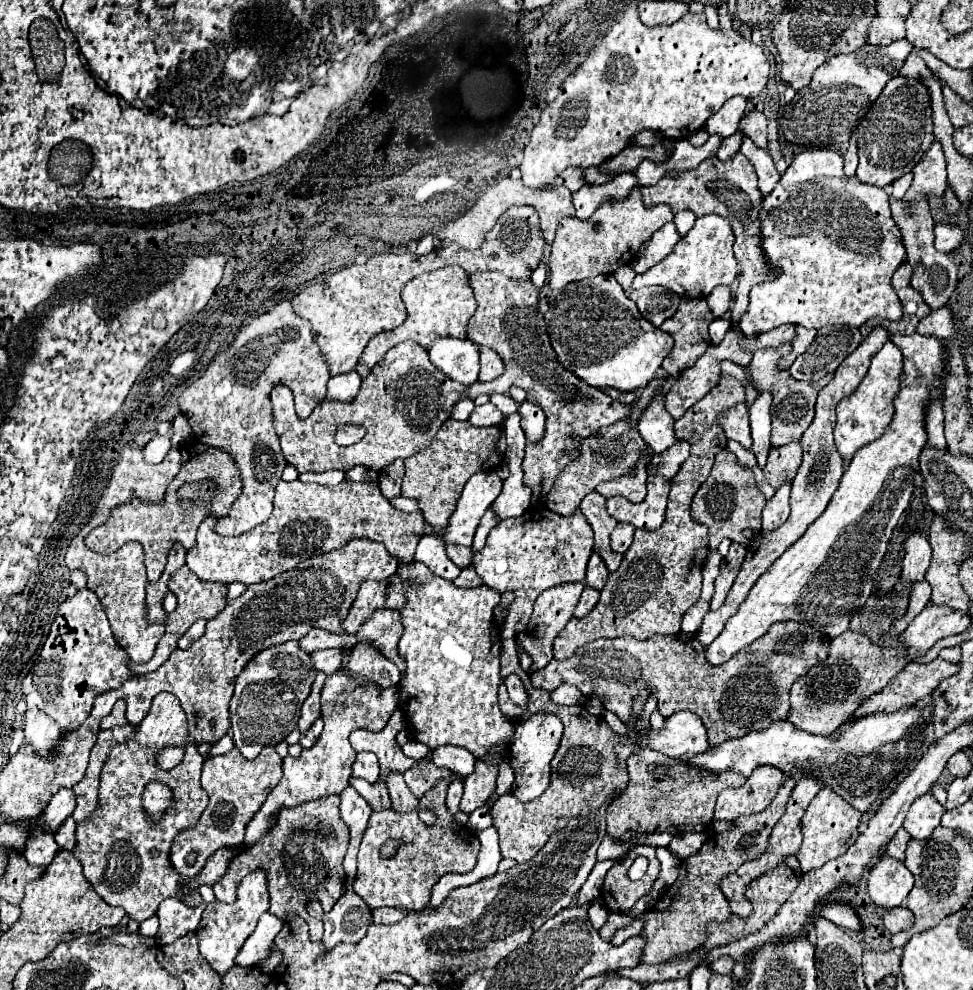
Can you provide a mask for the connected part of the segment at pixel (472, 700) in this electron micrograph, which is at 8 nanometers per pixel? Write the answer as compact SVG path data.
M424 563L400 565L398 571L404 577L406 603L400 609L404 633L400 639L400 657L406 661L406 677L400 681L400 709L406 717L408 733L436 749L440 745L458 745L468 749L474 757L480 757L488 747L498 743L510 743L514 737L514 725L506 721L498 707L498 683L500 683L500 627L494 621L492 609L500 601L500 593L482 585L476 589L460 589L454 583L436 577Z

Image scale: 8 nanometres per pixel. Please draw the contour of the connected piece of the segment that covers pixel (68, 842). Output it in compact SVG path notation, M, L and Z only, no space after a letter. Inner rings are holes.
M68 817L64 821L64 825L60 827L60 831L54 833L54 841L60 845L60 849L66 849L66 851L72 851L76 839L74 839L74 833L76 833L76 821L72 817Z

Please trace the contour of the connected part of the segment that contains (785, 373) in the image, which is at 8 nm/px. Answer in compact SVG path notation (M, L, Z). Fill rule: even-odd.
M788 343L777 348L758 349L754 353L752 363L750 363L752 377L756 379L756 389L760 393L770 392L774 395L774 401L772 401L772 437L770 437L772 447L780 447L780 445L786 445L786 443L802 437L802 433L808 429L808 425L814 419L816 395L830 381L830 377L824 377L817 382L794 381L788 370L779 369L778 361L789 355L791 349L791 345Z

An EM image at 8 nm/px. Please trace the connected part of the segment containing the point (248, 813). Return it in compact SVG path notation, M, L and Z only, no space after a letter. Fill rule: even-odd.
M264 747L262 753L254 759L254 761L248 761L240 755L238 749L232 749L230 753L226 755L220 755L220 757L212 757L212 759L206 759L202 767L202 777L200 777L200 787L208 793L208 807L204 809L204 813L200 815L196 827L188 827L184 831L180 831L180 835L176 835L176 839L172 841L172 849L170 849L170 861L172 865L176 867L176 871L180 873L180 885L188 885L192 879L198 877L200 869L206 865L208 857L216 851L216 849L222 849L222 847L242 847L244 845L244 831L246 831L246 825L250 823L250 819L254 817L254 813L262 807L262 803L266 801L268 793L278 785L282 777L282 759L280 755L274 751L274 747ZM190 851L196 851L200 857L196 861L196 865L186 865L186 855Z

